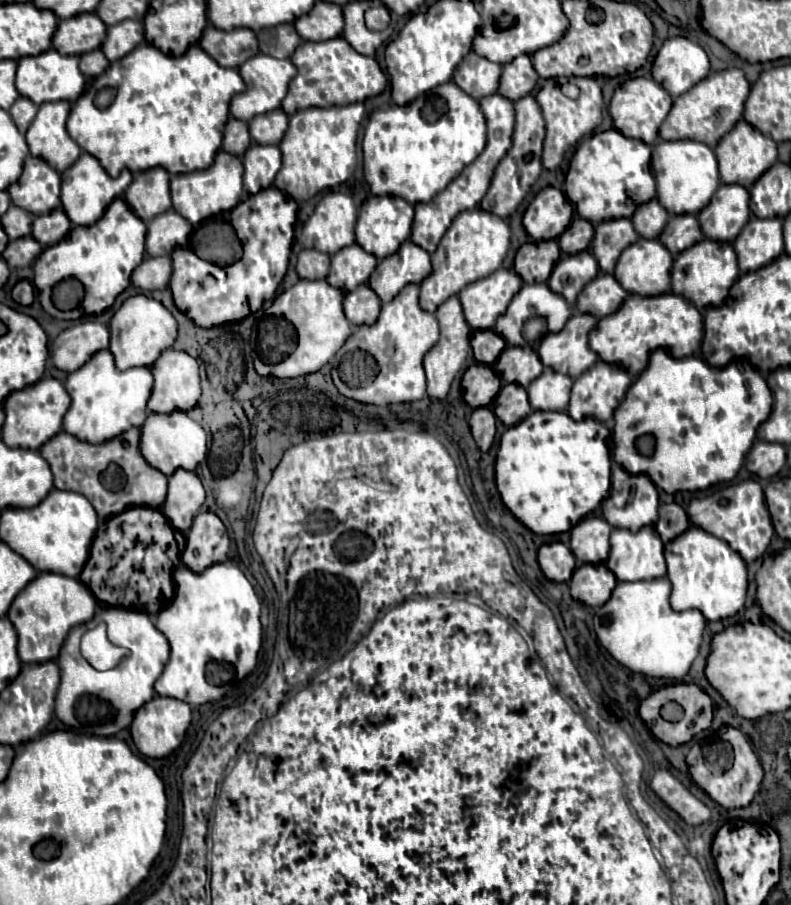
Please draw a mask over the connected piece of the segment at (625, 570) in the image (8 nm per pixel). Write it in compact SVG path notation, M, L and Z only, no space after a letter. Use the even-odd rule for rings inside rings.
M645 526L639 532L629 532L629 530L619 530L615 528L611 532L611 552L607 558L607 568L619 578L619 580L653 580L661 578L667 574L665 558L663 558L663 542L659 534L655 534L653 526Z

